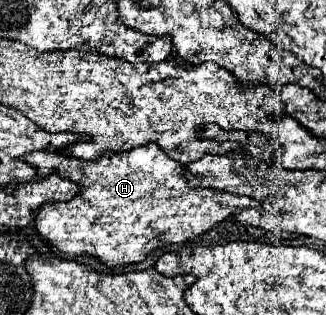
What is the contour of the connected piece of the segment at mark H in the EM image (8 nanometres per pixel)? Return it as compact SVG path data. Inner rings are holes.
M157 144L137 146L117 154L107 150L97 160L79 160L45 150L29 152L23 160L37 168L39 178L59 174L85 188L69 202L49 202L47 208L39 208L33 222L37 232L63 254L87 254L107 268L137 264L157 248L187 242L211 230L237 208L243 208L241 202L247 202L243 196L211 188L191 190L183 178L185 168L167 158Z

